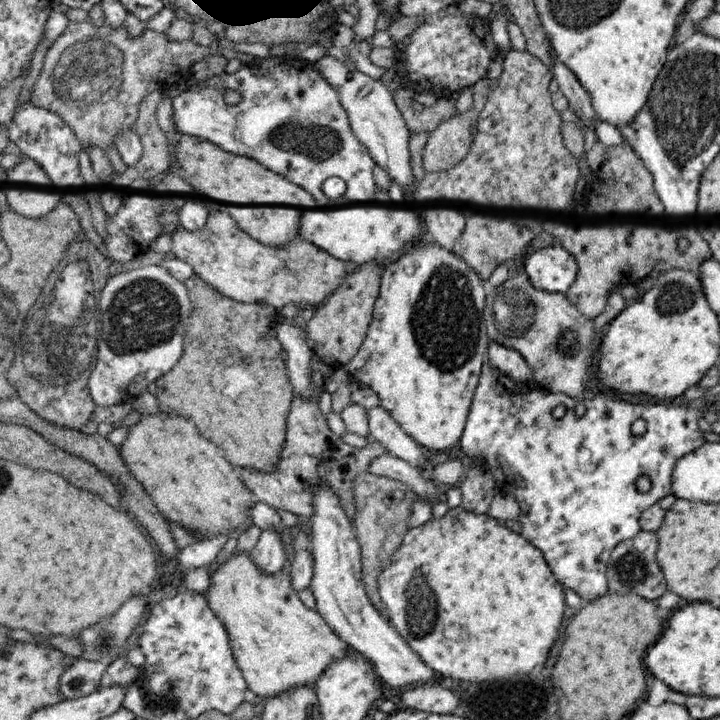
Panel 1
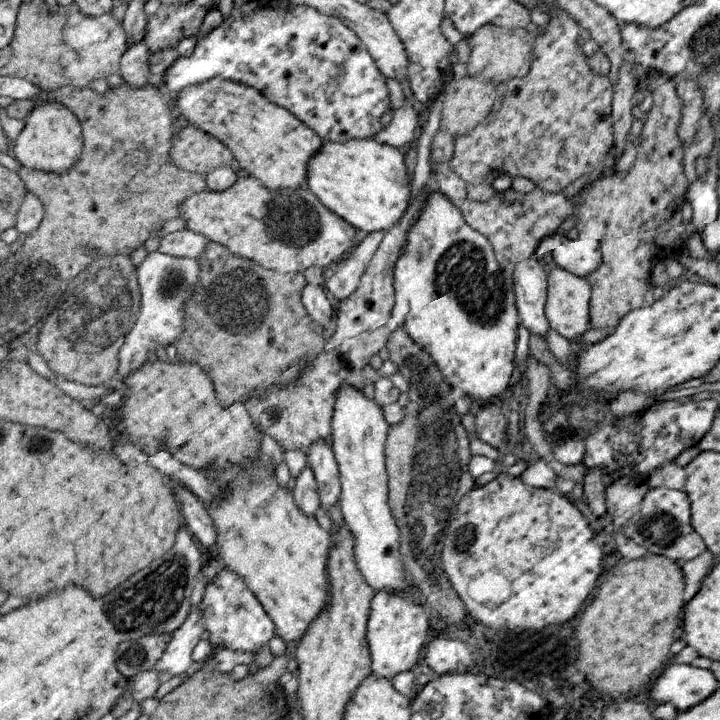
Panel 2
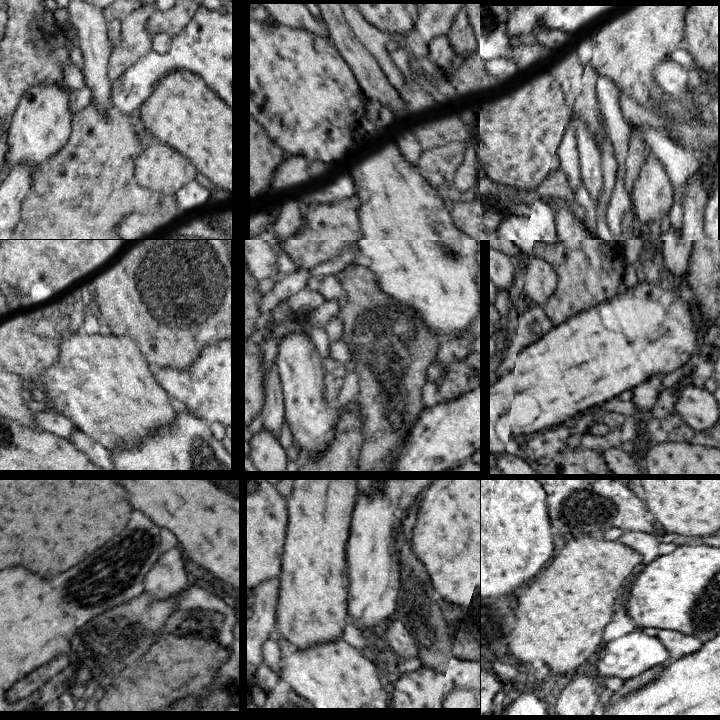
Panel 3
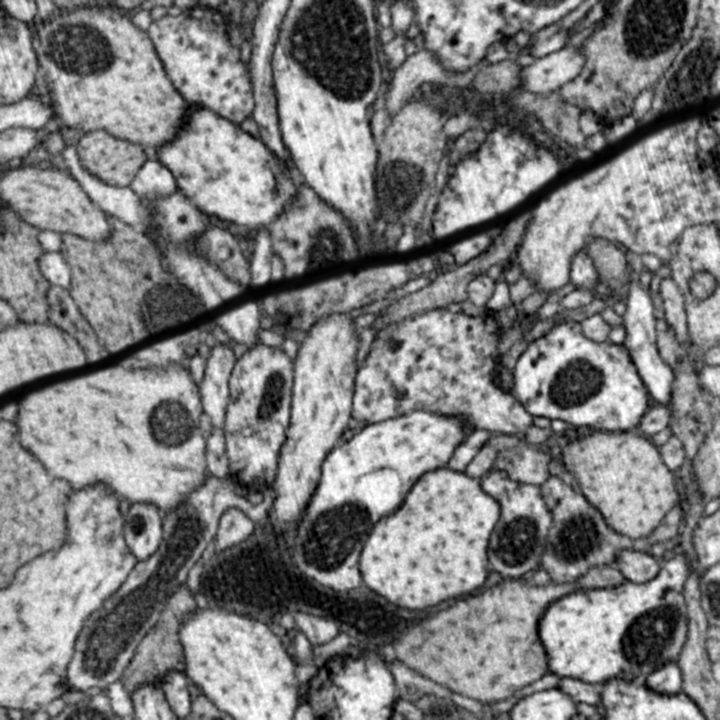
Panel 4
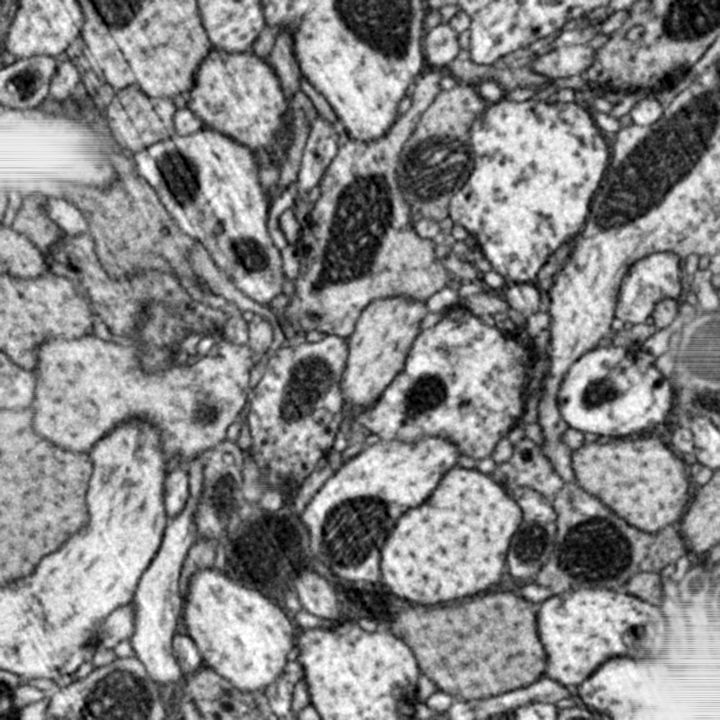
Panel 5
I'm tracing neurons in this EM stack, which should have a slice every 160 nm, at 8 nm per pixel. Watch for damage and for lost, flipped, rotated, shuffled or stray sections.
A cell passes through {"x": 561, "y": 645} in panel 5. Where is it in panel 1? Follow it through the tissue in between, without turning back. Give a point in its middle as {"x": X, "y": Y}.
{"x": 703, "y": 651}

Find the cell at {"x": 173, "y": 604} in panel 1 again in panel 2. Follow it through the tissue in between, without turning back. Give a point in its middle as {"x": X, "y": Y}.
{"x": 233, "y": 615}

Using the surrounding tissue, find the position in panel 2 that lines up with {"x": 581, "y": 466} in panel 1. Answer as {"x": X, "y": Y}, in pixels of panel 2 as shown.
{"x": 623, "y": 434}

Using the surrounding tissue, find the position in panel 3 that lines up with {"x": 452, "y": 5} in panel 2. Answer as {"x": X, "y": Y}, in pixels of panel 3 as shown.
{"x": 439, "y": 56}

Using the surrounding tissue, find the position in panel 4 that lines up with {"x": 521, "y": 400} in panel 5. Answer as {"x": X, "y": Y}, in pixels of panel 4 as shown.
{"x": 483, "y": 392}

